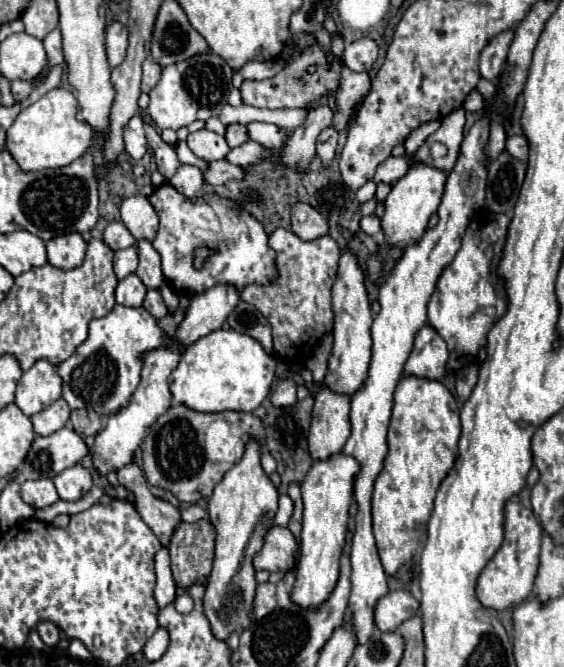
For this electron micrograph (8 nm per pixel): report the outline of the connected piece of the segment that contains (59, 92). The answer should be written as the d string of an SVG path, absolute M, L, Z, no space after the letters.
M55 88L39 102L21 110L13 126L7 130L7 150L21 166L21 170L45 170L63 168L81 158L91 146L91 128L75 118L77 98L65 90Z

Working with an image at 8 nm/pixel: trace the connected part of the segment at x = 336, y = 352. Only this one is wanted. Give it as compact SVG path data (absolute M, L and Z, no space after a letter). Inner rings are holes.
M349 252L341 254L337 280L333 284L333 312L335 312L335 328L333 328L333 350L327 362L327 374L323 386L331 386L331 390L339 390L339 394L355 394L359 386L367 380L367 366L371 362L371 310L365 292L365 274L357 264L357 258Z

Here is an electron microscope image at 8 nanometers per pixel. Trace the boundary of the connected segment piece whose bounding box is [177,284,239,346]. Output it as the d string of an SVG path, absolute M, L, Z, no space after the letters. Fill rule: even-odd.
M217 284L203 294L195 294L187 308L185 320L179 326L177 338L183 342L183 346L189 346L201 336L221 328L237 302L239 290L231 284Z

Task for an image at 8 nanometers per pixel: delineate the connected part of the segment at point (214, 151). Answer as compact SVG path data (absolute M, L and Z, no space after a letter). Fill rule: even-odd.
M199 130L199 132L189 134L187 144L189 144L189 148L193 150L195 156L199 156L207 162L225 158L227 152L229 152L229 146L227 146L225 138L215 134L215 132L209 132L209 130Z

